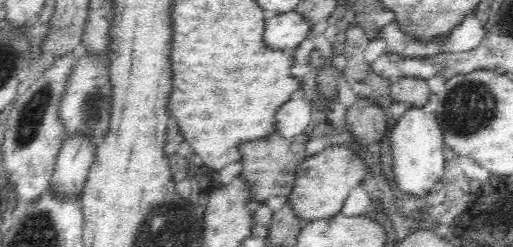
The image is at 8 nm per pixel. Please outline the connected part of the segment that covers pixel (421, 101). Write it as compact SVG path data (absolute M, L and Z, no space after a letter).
M400 78L393 80L389 96L392 103L404 103L408 108L423 108L430 97L430 90L424 79Z

